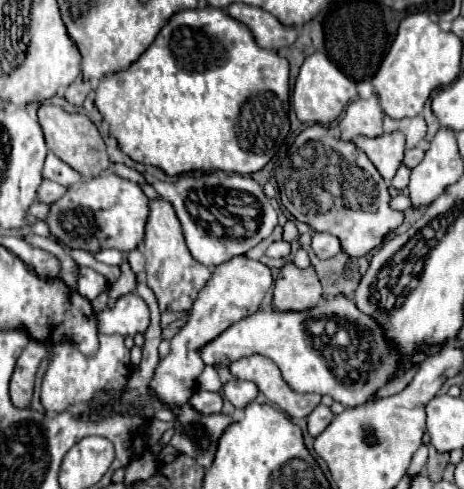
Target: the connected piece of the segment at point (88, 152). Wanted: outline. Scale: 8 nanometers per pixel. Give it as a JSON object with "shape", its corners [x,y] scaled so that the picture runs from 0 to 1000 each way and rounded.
{"shape":[[[91,211],[82,223],[82,247],[91,256],[103,305],[116,317],[125,317],[138,333],[147,333],[155,346],[164,346],[181,366],[198,366],[198,362],[211,362],[233,350],[237,329],[228,317],[228,297],[224,297],[211,264],[185,235],[142,231],[138,223],[129,223],[121,215]]]}

